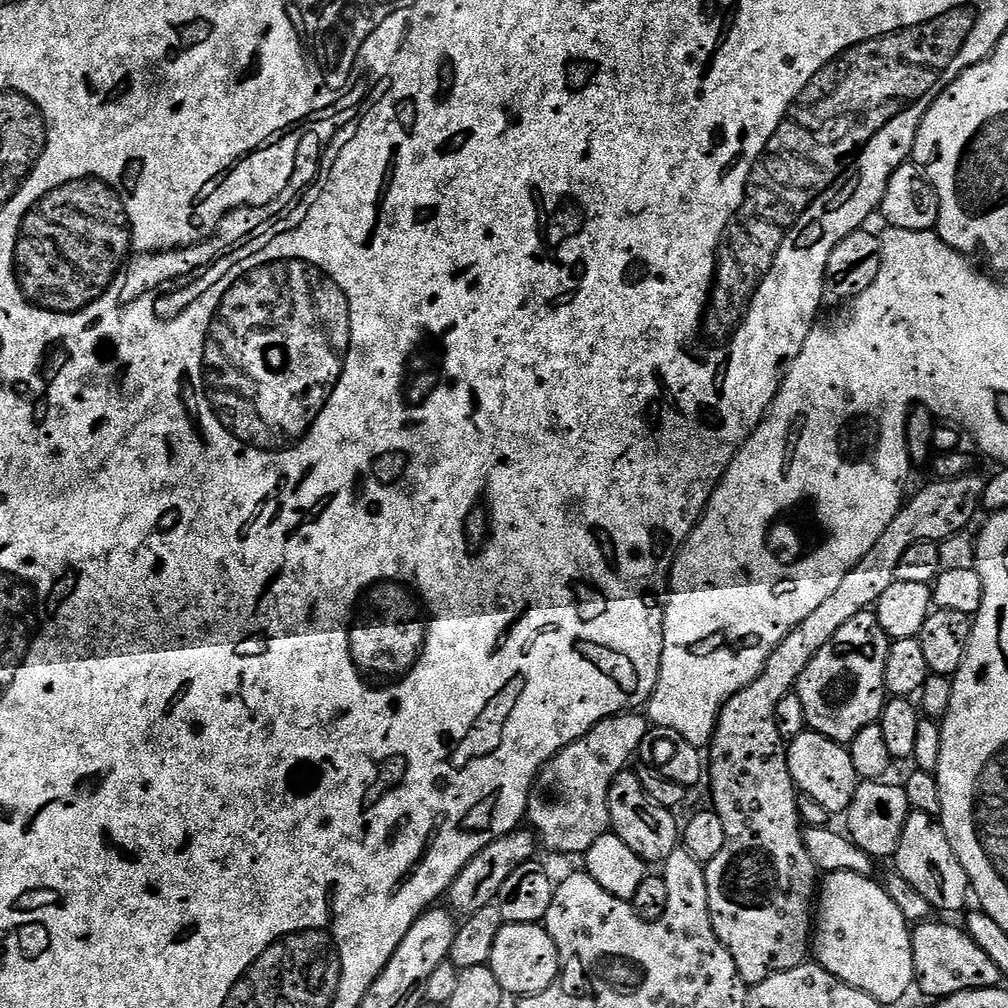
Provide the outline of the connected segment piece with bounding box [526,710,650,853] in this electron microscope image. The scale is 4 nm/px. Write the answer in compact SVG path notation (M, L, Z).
M629 710L619 716L611 716L598 722L582 738L548 761L540 769L536 780L542 782L562 782L564 800L554 806L544 806L542 798L528 798L527 823L537 841L544 844L549 853L572 852L585 853L598 838L610 830L610 810L608 795L610 786L619 772L629 767L628 759L643 746L650 736L650 721L647 715Z

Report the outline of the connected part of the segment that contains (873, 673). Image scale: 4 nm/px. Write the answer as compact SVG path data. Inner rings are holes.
M869 610L858 614L858 618L850 618L850 622L814 654L794 689L794 695L802 698L802 710L806 710L811 731L848 746L866 726L879 721L886 703L884 683L889 647L886 630L882 630L875 611Z

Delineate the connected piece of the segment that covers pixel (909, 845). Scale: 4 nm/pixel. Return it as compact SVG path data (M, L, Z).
M909 811L902 838L896 847L894 863L895 871L900 872L902 878L906 878L906 882L910 882L910 886L914 886L914 890L918 890L918 894L922 894L922 898L926 898L926 902L930 902L937 913L963 913L969 907L968 875L966 870L962 870L962 862L958 862L950 846L950 838L946 838L946 830L937 817Z

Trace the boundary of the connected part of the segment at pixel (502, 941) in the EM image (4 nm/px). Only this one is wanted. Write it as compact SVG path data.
M506 924L498 930L494 950L490 950L488 967L494 970L498 986L509 997L537 996L542 994L556 981L560 973L560 955L554 938L550 938L548 929L539 924Z

